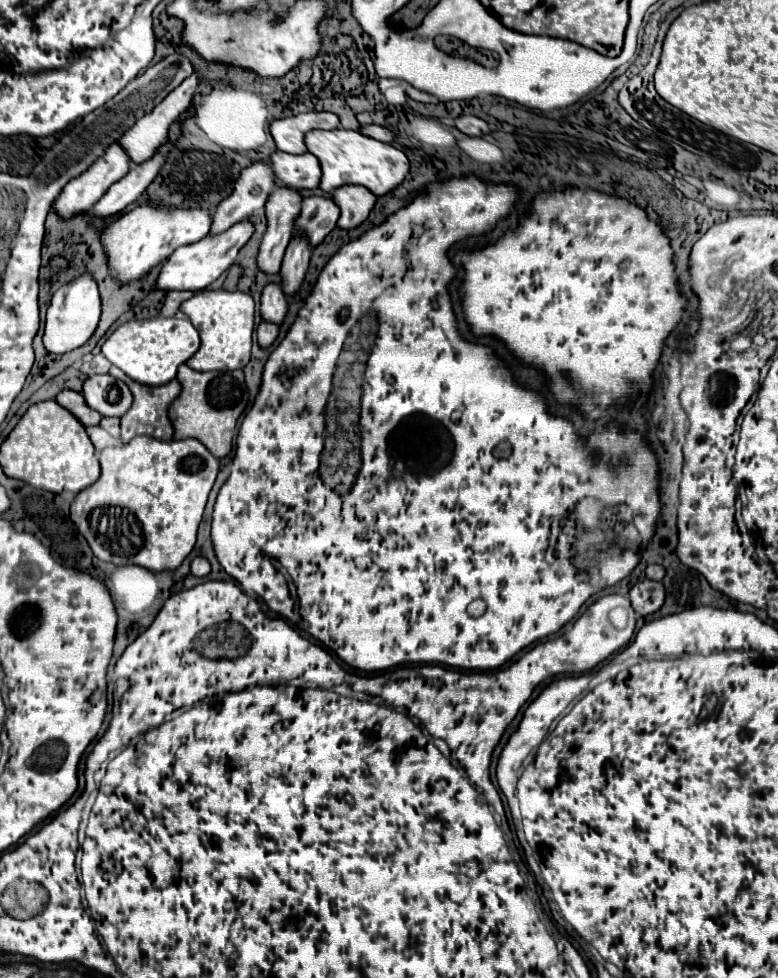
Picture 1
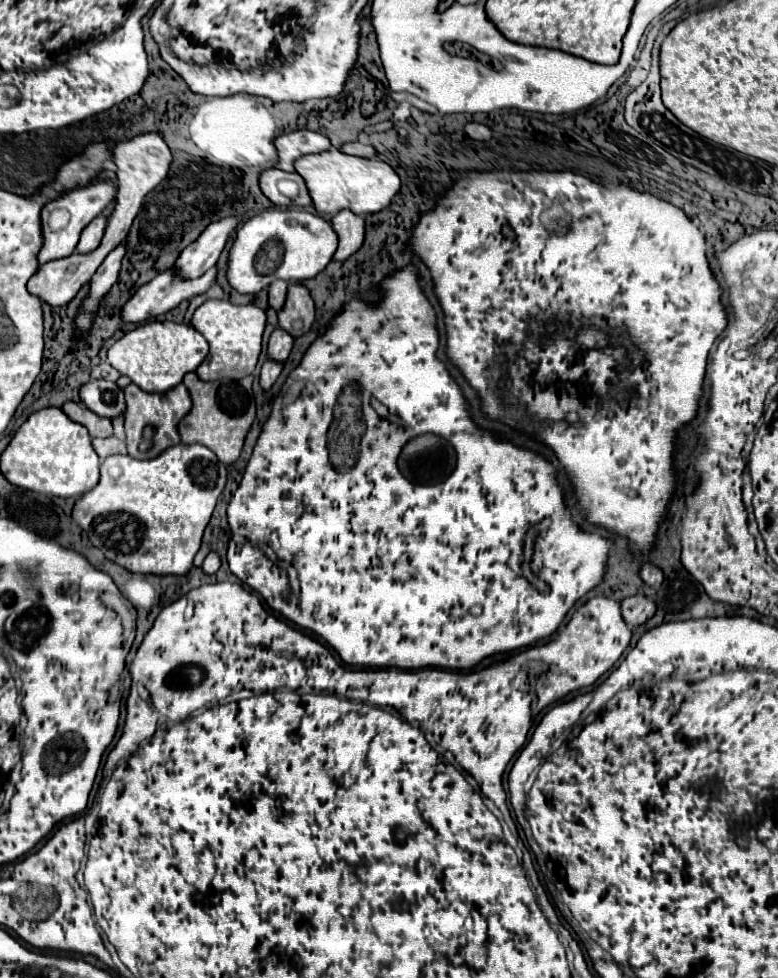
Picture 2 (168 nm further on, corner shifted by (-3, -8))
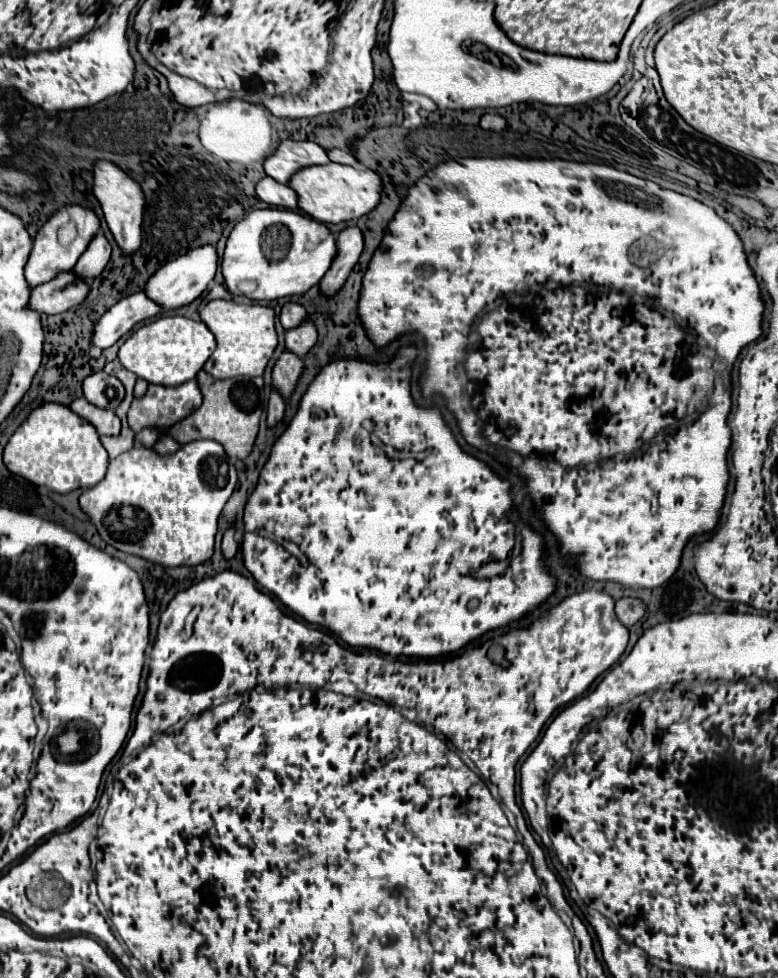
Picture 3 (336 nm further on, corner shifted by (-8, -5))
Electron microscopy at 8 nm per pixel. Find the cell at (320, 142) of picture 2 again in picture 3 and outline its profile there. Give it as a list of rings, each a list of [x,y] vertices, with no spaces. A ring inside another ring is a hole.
[[[282,141],[274,155],[264,161],[264,171],[274,181],[288,183],[292,173],[308,167],[308,165],[326,165],[326,151],[312,141]]]

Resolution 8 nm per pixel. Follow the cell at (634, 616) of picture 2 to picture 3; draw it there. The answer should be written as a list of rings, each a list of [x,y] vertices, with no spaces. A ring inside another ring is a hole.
[[[624,597],[616,601],[616,617],[624,627],[632,627],[646,613],[646,605],[640,599]]]

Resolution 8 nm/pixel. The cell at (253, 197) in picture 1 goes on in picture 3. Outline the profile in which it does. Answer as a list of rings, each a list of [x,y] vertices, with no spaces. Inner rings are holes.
[[[204,245],[204,247],[198,247],[198,249],[192,249],[188,251],[186,255],[162,265],[146,283],[144,291],[148,293],[148,297],[152,301],[156,301],[164,311],[170,311],[170,309],[180,309],[184,305],[190,305],[194,299],[198,299],[208,283],[214,279],[216,275],[216,267],[218,267],[218,255],[216,255],[216,247],[212,245]]]

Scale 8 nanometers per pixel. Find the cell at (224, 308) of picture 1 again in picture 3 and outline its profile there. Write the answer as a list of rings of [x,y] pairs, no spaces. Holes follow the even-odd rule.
[[[214,299],[200,309],[202,321],[214,333],[218,347],[206,361],[204,369],[216,379],[258,377],[264,373],[274,355],[278,337],[274,331],[274,311],[264,305],[238,305],[224,299]]]

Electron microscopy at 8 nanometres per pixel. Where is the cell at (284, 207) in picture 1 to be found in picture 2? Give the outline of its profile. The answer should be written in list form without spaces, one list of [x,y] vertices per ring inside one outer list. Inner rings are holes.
[[[277,280],[277,284],[271,284],[271,286],[267,288],[267,292],[269,292],[269,304],[271,304],[275,310],[279,310],[279,308],[283,306],[283,302],[285,302],[287,282],[285,282],[285,280]]]

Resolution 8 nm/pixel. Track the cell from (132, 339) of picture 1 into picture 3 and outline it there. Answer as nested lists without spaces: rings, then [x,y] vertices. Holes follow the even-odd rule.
[[[168,315],[146,323],[138,331],[134,331],[120,347],[118,359],[128,371],[136,373],[148,383],[174,387],[194,379],[214,349],[216,339],[202,321],[192,321],[180,315]]]

